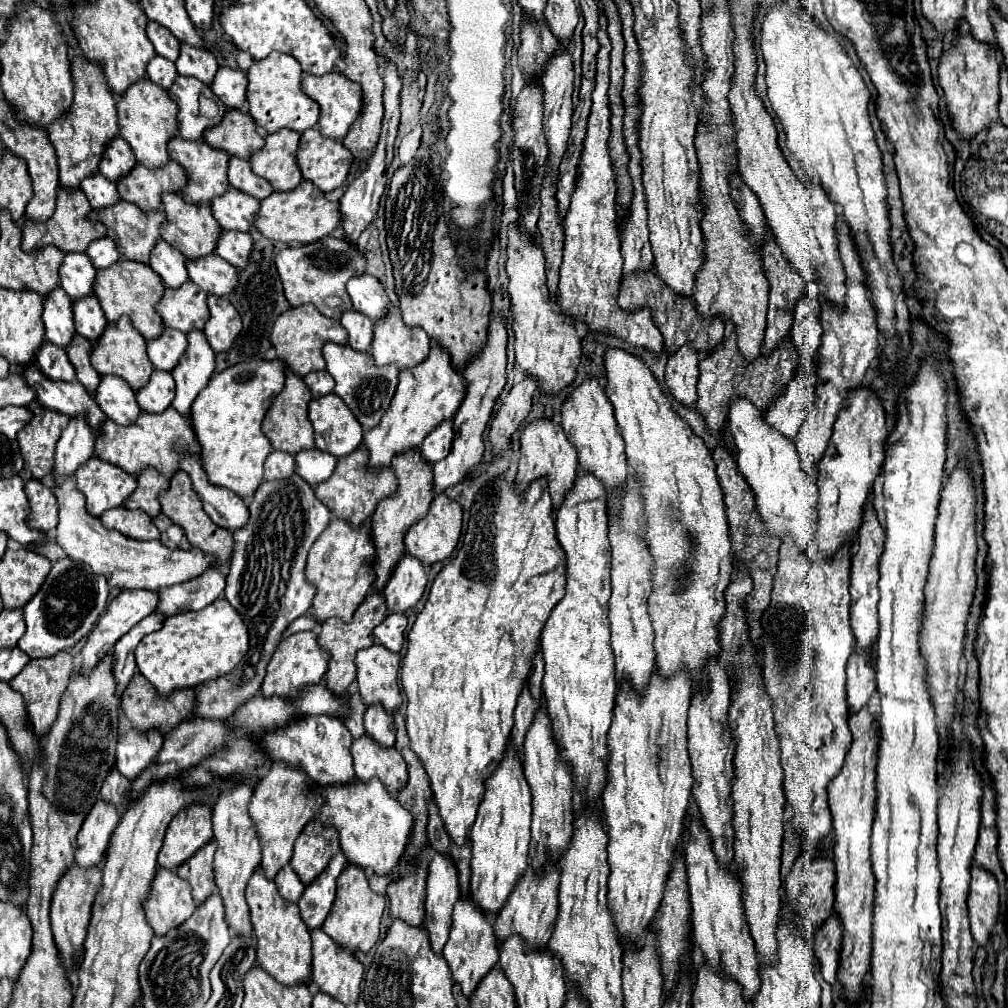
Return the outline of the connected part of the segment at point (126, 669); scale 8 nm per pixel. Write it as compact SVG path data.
M151 613L149 617L139 621L127 635L123 635L121 641L113 647L113 677L117 681L117 699L121 699L123 691L127 689L127 683L137 673L137 663L135 663L135 655L133 655L135 647L147 633L157 631L161 625L163 625L161 615Z

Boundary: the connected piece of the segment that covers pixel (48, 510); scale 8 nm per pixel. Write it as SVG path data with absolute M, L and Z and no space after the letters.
M29 479L25 483L25 493L29 497L31 513L27 517L27 525L41 533L49 533L57 527L57 499L51 489L47 489L41 481Z

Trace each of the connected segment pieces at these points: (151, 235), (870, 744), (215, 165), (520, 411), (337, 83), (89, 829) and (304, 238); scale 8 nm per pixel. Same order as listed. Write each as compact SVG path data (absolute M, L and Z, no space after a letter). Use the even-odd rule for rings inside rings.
M123 201L123 203L117 203L113 207L107 207L105 211L95 211L95 217L107 227L107 235L115 241L117 251L121 253L123 259L145 263L145 265L149 263L151 251L157 245L157 241L161 239L161 225L165 223L163 211L143 213L143 211L139 211L137 205Z
M863 707L861 711L849 713L849 731L851 731L851 747L847 751L845 763L839 771L839 775L829 783L829 809L833 815L833 861L837 871L837 883L835 883L835 911L843 921L843 947L841 947L841 963L839 963L839 981L845 987L845 999L851 1003L857 1003L863 993L863 983L869 971L871 961L871 937L873 937L873 899L875 899L875 873L871 867L871 827L875 819L875 801L877 801L877 789L875 789L875 777L877 777L877 751L879 751L879 725L877 719Z
M175 137L171 143L169 143L169 155L173 161L181 163L187 171L187 187L183 189L181 197L187 201L187 203L211 203L211 199L215 197L221 197L229 191L231 183L229 183L229 155L225 151L217 151L213 147L209 147L205 141L201 143L189 143L187 139L181 139L181 137Z
M523 377L523 381L515 383L507 393L507 397L501 401L489 431L489 439L495 451L503 451L507 447L509 437L529 415L531 399L535 391L537 391L537 383L533 383L533 377Z
M327 73L323 77L305 75L301 81L301 89L321 105L321 119L319 119L321 135L341 141L347 135L347 131L351 129L351 125L355 123L355 119L359 119L359 115L361 115L361 107L363 107L361 87L353 81L349 81L343 73Z
M97 801L89 815L83 821L83 827L77 835L77 851L75 861L81 867L97 867L105 855L105 847L109 845L109 835L117 827L119 811L109 807L109 803Z
M305 179L299 183L297 189L287 193L275 191L273 195L269 195L269 199L261 201L257 229L269 239L305 245L305 243L313 243L331 235L339 227L339 223L341 223L339 203L329 201L321 189L317 189L311 181Z

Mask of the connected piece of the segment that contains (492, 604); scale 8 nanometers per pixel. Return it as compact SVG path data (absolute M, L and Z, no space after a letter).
M505 477L489 479L475 495L469 525L467 525L467 531L463 537L463 545L457 551L457 557L453 561L449 561L441 569L441 573L435 577L435 583L429 591L425 609L419 613L419 617L415 619L415 623L409 631L407 655L403 659L403 669L401 669L401 687L405 687L405 695L407 695L407 733L411 739L411 749L417 753L417 757L421 759L421 763L425 765L425 771L429 775L433 797L437 801L439 815L445 823L445 829L453 837L453 841L457 841L457 845L463 845L467 841L469 827L473 825L477 807L485 793L483 791L485 779L493 773L493 767L497 767L497 763L501 763L501 755L505 751L505 743L507 743L507 739L511 735L511 727L513 727L513 709L515 709L517 697L523 689L523 683L531 671L531 661L533 661L533 655L539 645L541 629L543 629L545 621L549 619L549 613L555 607L555 603L565 595L565 567L567 567L567 557L565 557L565 551L563 551L561 543L557 541L557 533L555 533L555 515L553 515L553 501L549 495L549 481L545 477L543 479L539 477L539 479L531 481L527 485L527 489L519 489L515 481L507 483Z

